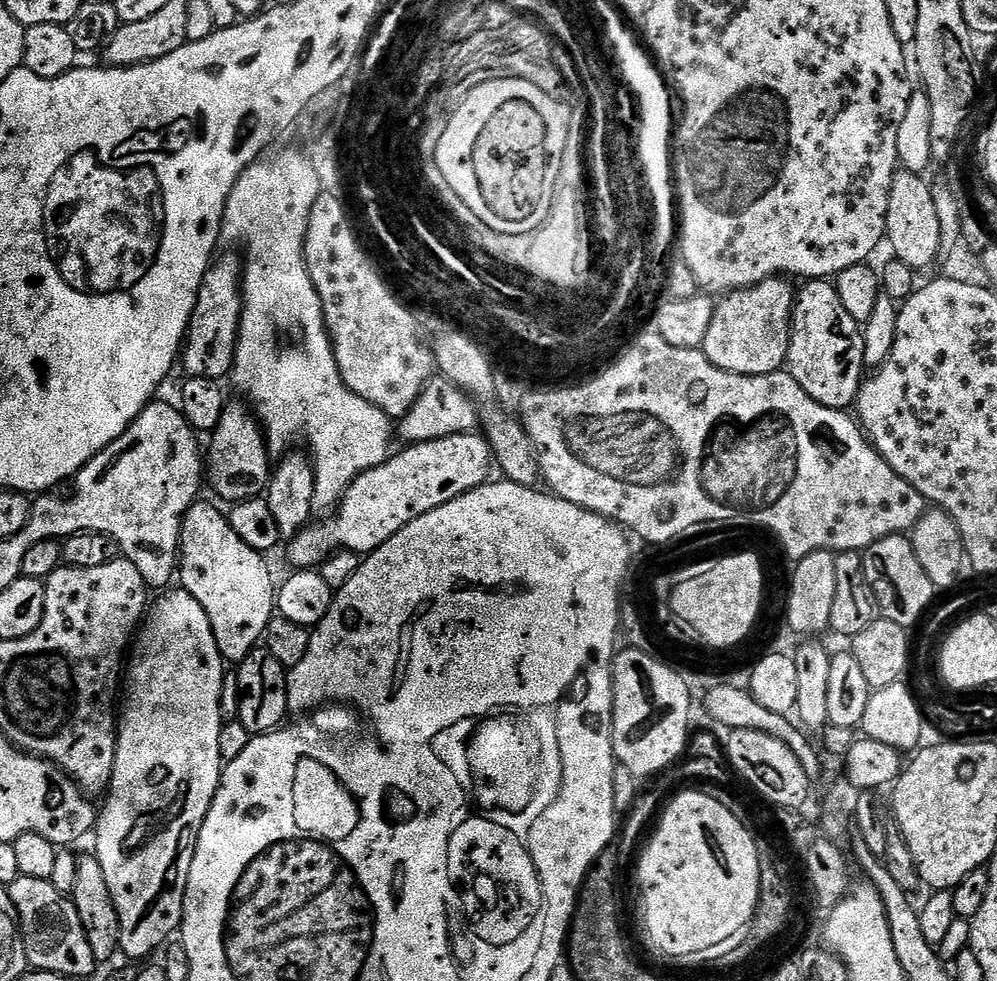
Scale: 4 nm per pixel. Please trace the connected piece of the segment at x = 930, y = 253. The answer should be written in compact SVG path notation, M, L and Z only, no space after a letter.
M898 170L890 182L886 240L892 243L891 255L914 270L930 267L941 255L938 210L934 210L932 184L924 179L921 173Z

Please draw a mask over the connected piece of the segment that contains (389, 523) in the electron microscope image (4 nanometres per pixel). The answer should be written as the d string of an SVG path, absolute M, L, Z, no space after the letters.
M480 434L408 444L398 452L389 455L386 463L358 474L345 490L334 514L325 515L328 516L325 520L309 523L293 540L287 541L288 560L293 569L315 569L341 549L357 554L373 552L394 538L402 526L410 526L414 518L422 518L422 514L430 514L430 510L446 506L446 502L489 483L491 476L488 475L494 472L492 447Z

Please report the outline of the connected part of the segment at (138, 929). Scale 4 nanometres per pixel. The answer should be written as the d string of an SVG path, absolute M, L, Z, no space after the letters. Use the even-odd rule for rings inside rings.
M172 586L167 590L161 591L160 596L151 601L150 607L147 609L146 615L138 629L138 635L134 640L134 647L130 652L130 663L126 668L126 684L128 680L128 697L123 697L122 711L118 716L118 731L116 734L116 757L114 758L114 770L112 771L112 783L107 789L106 797L108 801L105 802L104 808L99 809L98 819L94 829L94 837L96 836L96 848L94 848L94 854L98 858L98 862L102 862L102 870L106 873L106 886L110 886L110 898L114 898L114 906L118 910L118 922L120 923L120 952L123 955L128 955L132 960L140 960L143 956L148 956L151 952L159 953L161 949L165 947L173 939L172 936L177 935L178 929L184 922L184 895L186 894L186 882L188 881L188 875L190 874L190 862L194 858L196 853L196 839L198 834L202 830L202 826L206 822L206 814L210 810L210 806L214 802L214 794L218 790L220 785L220 774L222 771L222 761L218 754L218 734L220 733L220 725L222 723L220 719L220 699L222 698L222 686L224 685L224 674L226 671L226 661L224 656L218 650L218 642L214 642L214 630L210 626L210 618L206 618L206 610L202 610L202 606L198 606L198 602L186 591L183 586Z

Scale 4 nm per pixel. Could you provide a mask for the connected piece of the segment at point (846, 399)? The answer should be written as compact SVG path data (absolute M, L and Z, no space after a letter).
M831 279L809 280L801 285L792 305L786 371L814 402L827 408L851 409L866 376L862 326L842 307Z

